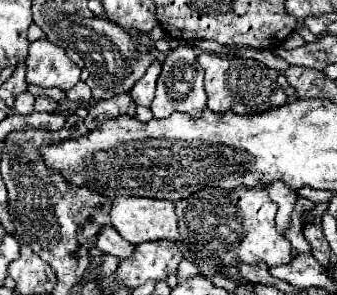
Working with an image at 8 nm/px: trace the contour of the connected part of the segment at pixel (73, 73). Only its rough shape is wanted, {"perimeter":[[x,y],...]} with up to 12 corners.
{"perimeter":[[31,42],[27,82],[71,90],[81,68],[63,48]]}

